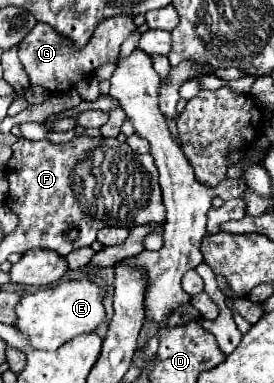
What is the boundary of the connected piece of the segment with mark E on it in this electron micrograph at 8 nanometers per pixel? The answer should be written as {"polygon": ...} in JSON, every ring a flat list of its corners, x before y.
{"polygon":[[88,278,82,280,60,280,56,286,42,288,34,294,22,296,16,306,16,328,28,336,34,348,56,350,64,342,98,330,106,318,102,288]]}

